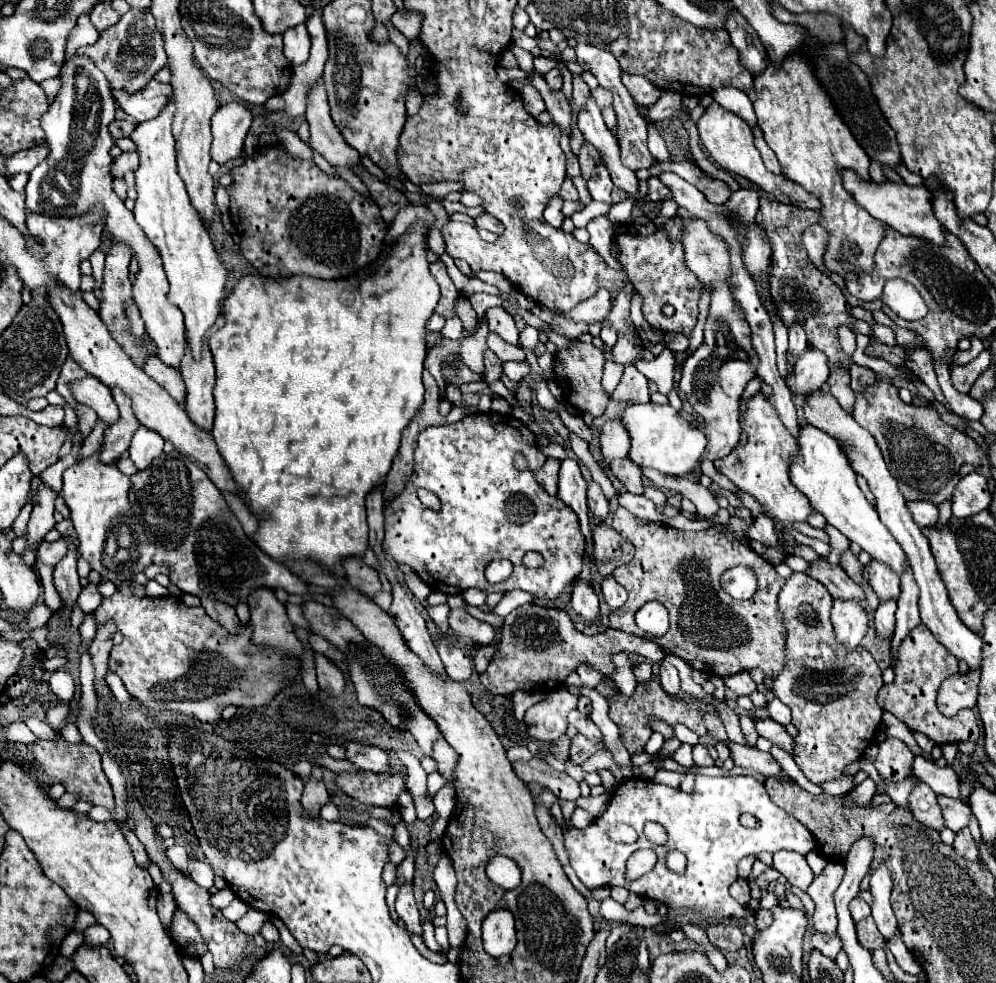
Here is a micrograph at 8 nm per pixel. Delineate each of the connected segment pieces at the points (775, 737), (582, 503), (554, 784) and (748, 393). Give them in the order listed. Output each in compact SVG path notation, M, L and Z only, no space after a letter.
M758 720L756 730L760 736L770 740L774 746L786 750L788 754L794 754L794 738L786 732L786 728L774 720Z
M566 458L558 472L558 498L574 510L580 520L582 534L588 540L588 552L592 552L592 536L588 530L588 506L586 506L586 482L582 478L581 470L576 460Z
M540 760L540 768L528 768L528 762L514 762L516 776L524 782L540 782L544 788L548 788L552 794L556 794L562 800L576 800L580 796L580 786L574 778L570 778L566 772L554 770L546 760Z
M756 377L747 384L747 386L742 394L740 410L742 410L742 408L744 407L744 402L746 402L746 400L748 400L748 398L751 398L754 394L760 392L762 382L763 381L760 378Z

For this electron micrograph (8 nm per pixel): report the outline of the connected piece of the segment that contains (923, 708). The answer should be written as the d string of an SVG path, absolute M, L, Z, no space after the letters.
M918 624L898 646L898 658L894 664L894 682L884 684L878 692L878 704L882 710L892 712L912 732L922 732L936 744L948 742L976 742L980 728L972 710L960 710L954 718L946 718L936 708L936 690L944 678L958 674L958 660L934 638L934 634Z

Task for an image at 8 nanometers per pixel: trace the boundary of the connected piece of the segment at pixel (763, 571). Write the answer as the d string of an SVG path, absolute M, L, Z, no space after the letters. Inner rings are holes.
M618 506L612 518L612 528L636 546L634 560L614 572L614 578L626 588L628 600L622 610L610 614L612 628L638 636L640 628L634 624L636 610L650 600L658 600L668 608L670 628L664 636L646 636L664 652L686 660L694 670L722 678L752 668L760 668L768 678L776 678L782 672L786 666L788 634L776 598L784 586L784 578L768 560L750 548L748 520L730 516L726 524L714 524L698 532L684 532L660 524L638 526L636 518ZM726 532L730 532L734 540L728 540ZM740 564L754 568L758 574L758 590L750 600L734 600L720 590L722 572Z

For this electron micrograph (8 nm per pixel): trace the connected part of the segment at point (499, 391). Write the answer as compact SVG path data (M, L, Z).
M498 380L489 385L492 393L504 398L511 406L518 404L518 401L514 395L512 395L502 381Z

